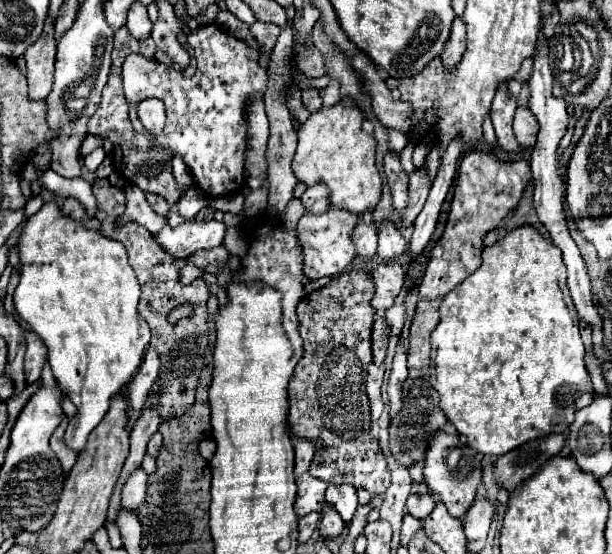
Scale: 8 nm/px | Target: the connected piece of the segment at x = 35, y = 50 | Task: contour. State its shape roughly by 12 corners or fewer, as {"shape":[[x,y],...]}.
{"shape":[[47,17],[41,37],[25,51],[29,99],[53,85],[55,39]]}

